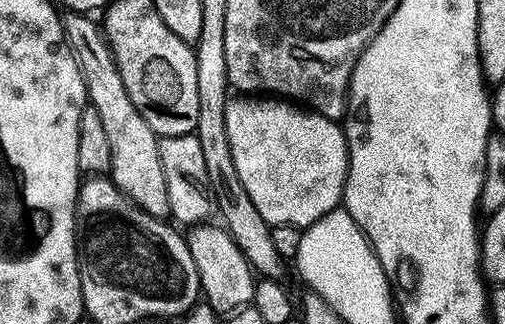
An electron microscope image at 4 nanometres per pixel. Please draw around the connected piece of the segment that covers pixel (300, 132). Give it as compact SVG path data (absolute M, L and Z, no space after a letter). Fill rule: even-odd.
M237 99L237 107L233 107L233 111L239 125L239 151L249 151L249 159L253 159L253 177L257 177L257 191L263 191L261 215L268 225L291 225L305 231L344 204L347 179L343 175L351 166L351 153L345 147L345 129L340 122L325 119L319 113L312 113L283 99ZM294 161L319 161L320 166L302 169L299 165L291 165ZM331 169L339 169L343 175L335 177Z

